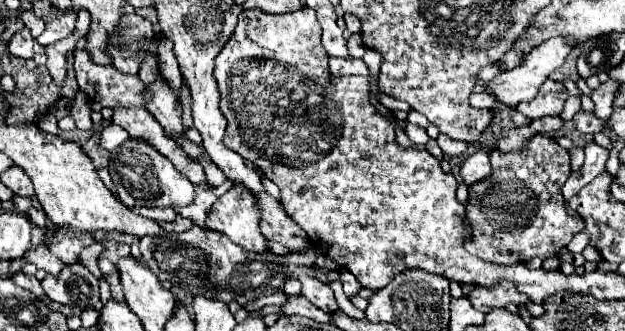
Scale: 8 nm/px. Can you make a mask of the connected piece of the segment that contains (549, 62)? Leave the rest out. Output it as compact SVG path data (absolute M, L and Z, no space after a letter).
M564 36L550 38L550 40L542 42L540 46L536 46L532 52L528 52L526 58L524 58L524 62L522 62L520 66L512 68L512 70L508 70L508 72L504 72L504 74L500 74L500 76L496 76L496 78L486 86L486 90L492 92L492 94L496 94L498 100L504 102L504 104L508 104L508 106L516 106L516 104L520 104L520 102L530 102L530 100L536 98L540 86L548 80L548 76L550 76L556 68L560 68L560 66L564 64L566 56L574 50L574 46L576 46L576 42L574 42L572 38L564 38Z

